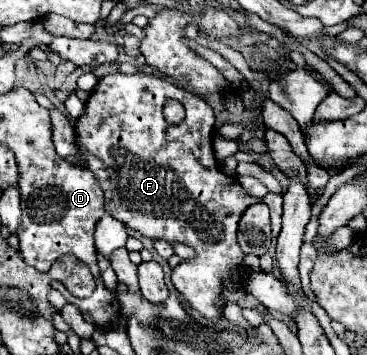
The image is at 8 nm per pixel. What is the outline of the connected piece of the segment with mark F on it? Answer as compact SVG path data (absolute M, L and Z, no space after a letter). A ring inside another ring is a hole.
M108 74L98 80L96 88L92 90L86 112L78 118L76 124L76 138L80 144L84 166L90 168L100 188L104 190L106 210L126 226L138 230L142 236L146 234L146 222L152 222L150 238L164 238L170 244L182 242L196 250L194 258L182 260L172 270L172 284L174 288L188 300L188 304L200 312L206 320L218 322L222 310L214 304L216 298L222 298L226 284L242 284L246 280L246 264L244 252L236 240L236 226L246 206L260 202L244 194L236 178L226 176L214 158L212 150L212 134L214 134L214 112L212 108L198 96L184 92L184 88L172 84L166 78L158 78L152 74ZM168 98L176 98L186 108L186 118L182 124L172 126L162 116L162 106Z

